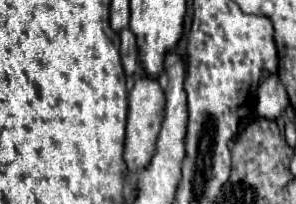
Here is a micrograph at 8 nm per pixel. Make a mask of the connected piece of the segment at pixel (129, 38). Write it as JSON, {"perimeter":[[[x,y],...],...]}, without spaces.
{"perimeter":[[[123,30],[121,34],[121,62],[123,62],[123,70],[127,80],[131,82],[135,72],[137,72],[137,44],[135,44],[135,36],[131,30]]]}

